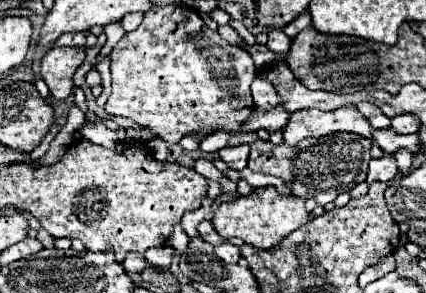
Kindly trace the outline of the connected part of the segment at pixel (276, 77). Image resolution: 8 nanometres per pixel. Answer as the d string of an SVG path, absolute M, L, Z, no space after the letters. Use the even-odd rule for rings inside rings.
M278 62L274 68L270 68L266 74L260 74L260 76L264 76L268 82L274 84L274 88L282 96L282 102L284 102L288 112L296 112L296 110L304 110L304 108L332 110L332 108L340 108L344 104L356 104L358 100L362 100L360 94L308 90L286 68L286 62Z

